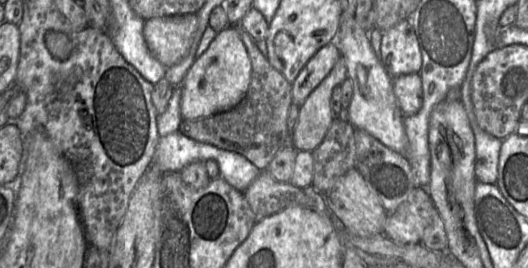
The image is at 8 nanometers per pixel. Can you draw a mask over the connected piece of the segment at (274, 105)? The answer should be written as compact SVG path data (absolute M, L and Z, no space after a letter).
M239 25L233 26L239 30L251 60L251 78L245 97L228 111L197 119L183 119L178 130L196 141L239 153L261 171L267 170L277 152L288 147L287 117L292 104L292 85L269 63L250 34Z

